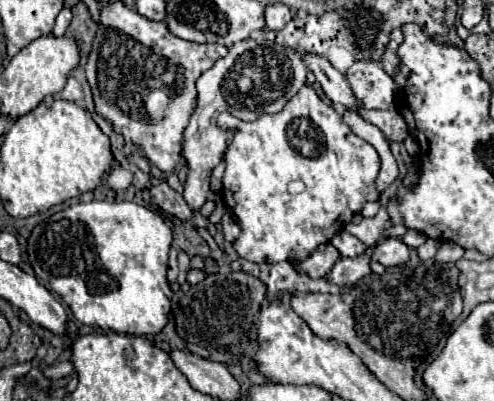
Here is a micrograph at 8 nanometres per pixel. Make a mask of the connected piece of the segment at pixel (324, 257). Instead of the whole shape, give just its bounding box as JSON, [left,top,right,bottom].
[296,244,340,278]

